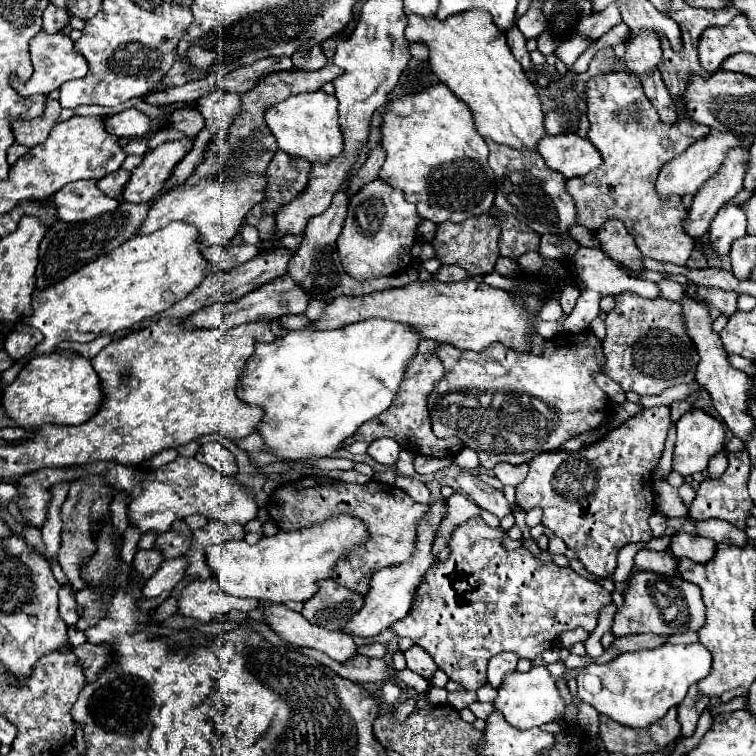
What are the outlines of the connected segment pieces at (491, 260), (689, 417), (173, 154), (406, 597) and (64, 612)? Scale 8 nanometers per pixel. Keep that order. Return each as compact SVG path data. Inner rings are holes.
M482 214L478 218L468 218L466 222L454 224L444 222L438 226L432 246L436 250L436 258L442 264L458 264L466 268L470 274L490 274L494 272L494 264L498 260L498 222L490 214Z
M694 408L680 416L676 426L678 438L672 458L672 470L682 476L704 472L708 468L708 460L724 446L722 422Z
M186 136L148 150L142 158L142 164L132 170L132 176L124 186L124 200L138 204L154 198L162 190L172 168L190 152L192 142L194 140Z
M438 500L430 506L430 514L434 514L434 526L430 526L430 530L422 530L422 534L418 534L418 554L414 554L414 558L410 562L406 562L406 566L392 566L392 568L386 568L386 570L380 570L378 574L372 576L372 582L370 582L370 592L366 594L366 602L364 602L364 608L354 614L350 618L350 622L346 624L346 630L352 634L352 636L360 636L360 638L374 638L378 636L382 630L390 628L394 622L402 620L408 616L412 604L414 604L414 596L416 596L416 588L418 584L422 582L426 570L434 564L432 560L432 540L436 536L436 530L438 530L438 524L442 520L446 512L446 502L444 500Z
M60 588L60 618L68 624L68 626L74 626L78 622L78 604L74 600L74 594L68 590L68 588Z

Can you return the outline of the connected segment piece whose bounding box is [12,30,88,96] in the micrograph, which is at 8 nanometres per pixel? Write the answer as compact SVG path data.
M40 32L34 42L30 42L30 56L32 56L32 64L34 64L34 74L32 78L22 84L22 82L12 82L12 86L18 90L18 94L24 96L32 96L32 94L50 94L52 90L60 88L64 82L68 80L76 80L76 78L84 78L88 74L88 62L82 54L78 54L78 50L74 48L74 42L68 34L64 32L56 32L56 34L48 34L48 32Z

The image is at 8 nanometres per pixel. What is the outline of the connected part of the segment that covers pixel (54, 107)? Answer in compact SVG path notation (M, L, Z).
M48 98L46 110L44 110L44 114L42 114L40 118L24 120L24 122L14 122L16 142L18 142L18 144L24 144L24 146L28 146L28 148L42 144L42 142L46 140L46 136L50 134L52 126L58 122L60 110L62 110L60 102Z

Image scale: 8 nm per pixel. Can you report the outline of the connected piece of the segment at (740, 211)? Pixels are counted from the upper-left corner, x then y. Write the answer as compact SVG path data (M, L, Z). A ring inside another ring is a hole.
M726 204L718 210L710 226L710 246L718 254L728 254L730 244L746 234L746 210L744 204Z

